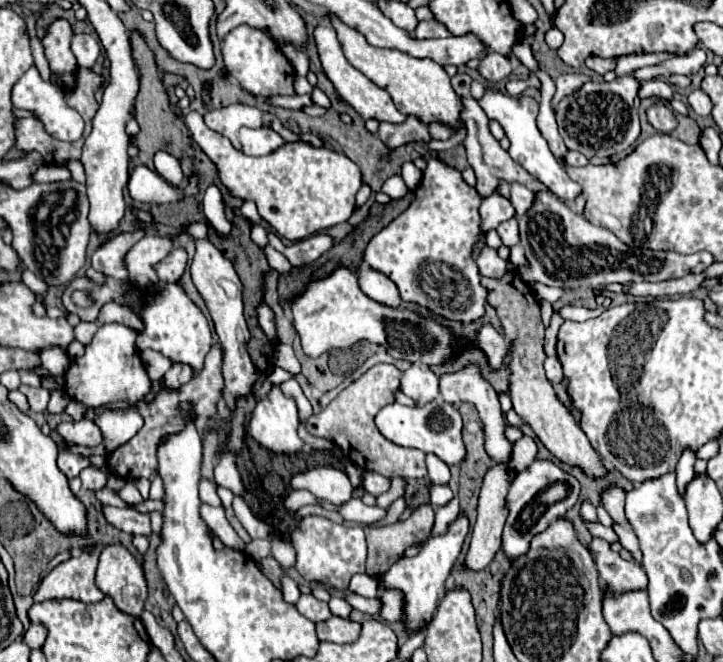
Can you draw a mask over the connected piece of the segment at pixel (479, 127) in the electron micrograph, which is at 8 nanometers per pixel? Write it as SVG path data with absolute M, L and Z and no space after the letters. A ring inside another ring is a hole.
M462 97L460 101L462 101L462 105L464 105L460 117L462 117L462 121L464 121L466 127L468 127L468 135L466 135L464 147L466 147L466 153L468 153L468 163L470 163L470 167L476 171L476 179L478 179L476 191L480 193L480 197L482 197L482 199L490 197L500 179L504 179L504 181L508 181L508 183L518 181L518 183L530 187L532 191L544 189L542 183L534 181L534 177L530 177L530 173L526 173L526 171L508 155L508 151L504 151L504 149L500 147L500 143L492 137L492 133L490 133L490 129L488 129L488 117L486 117L486 113L482 111L482 107L478 105L478 101L472 99L472 97Z

